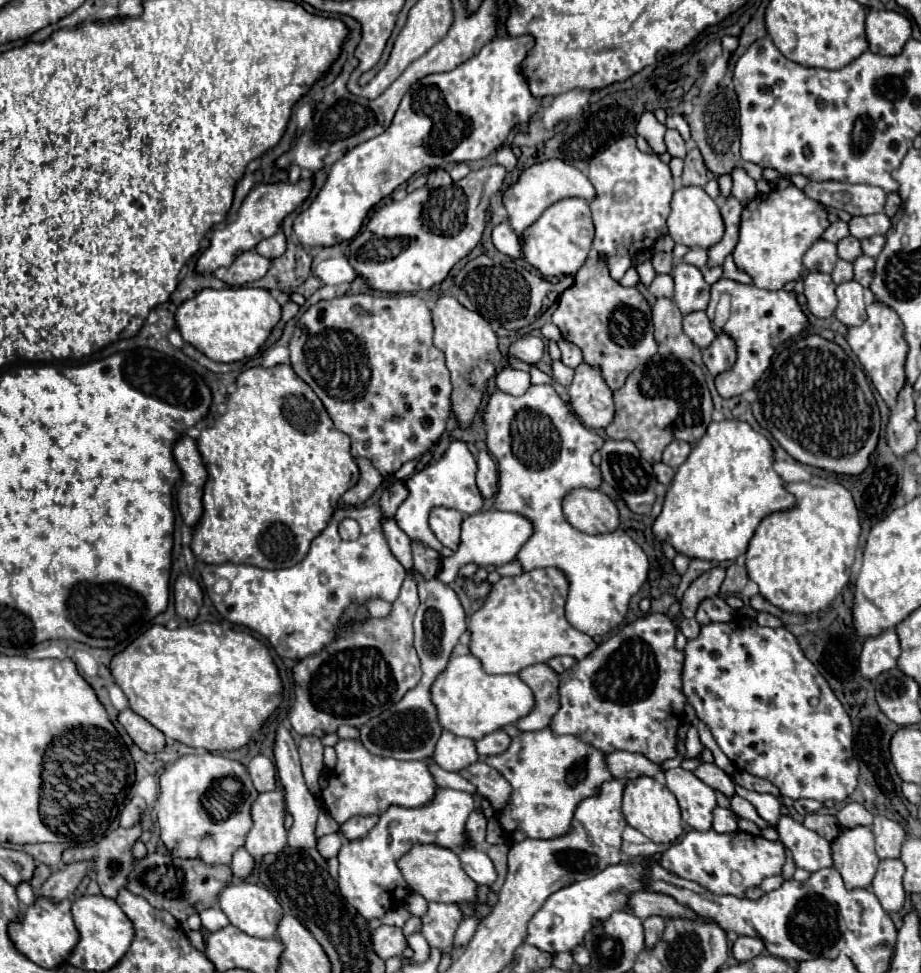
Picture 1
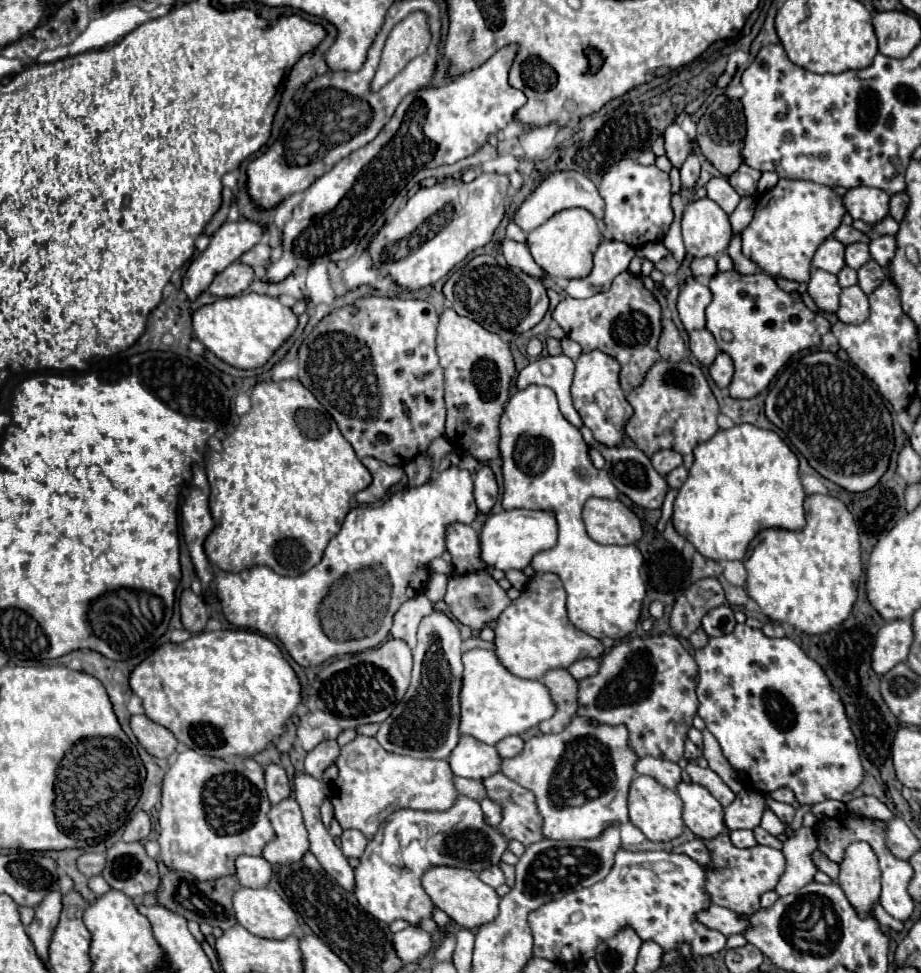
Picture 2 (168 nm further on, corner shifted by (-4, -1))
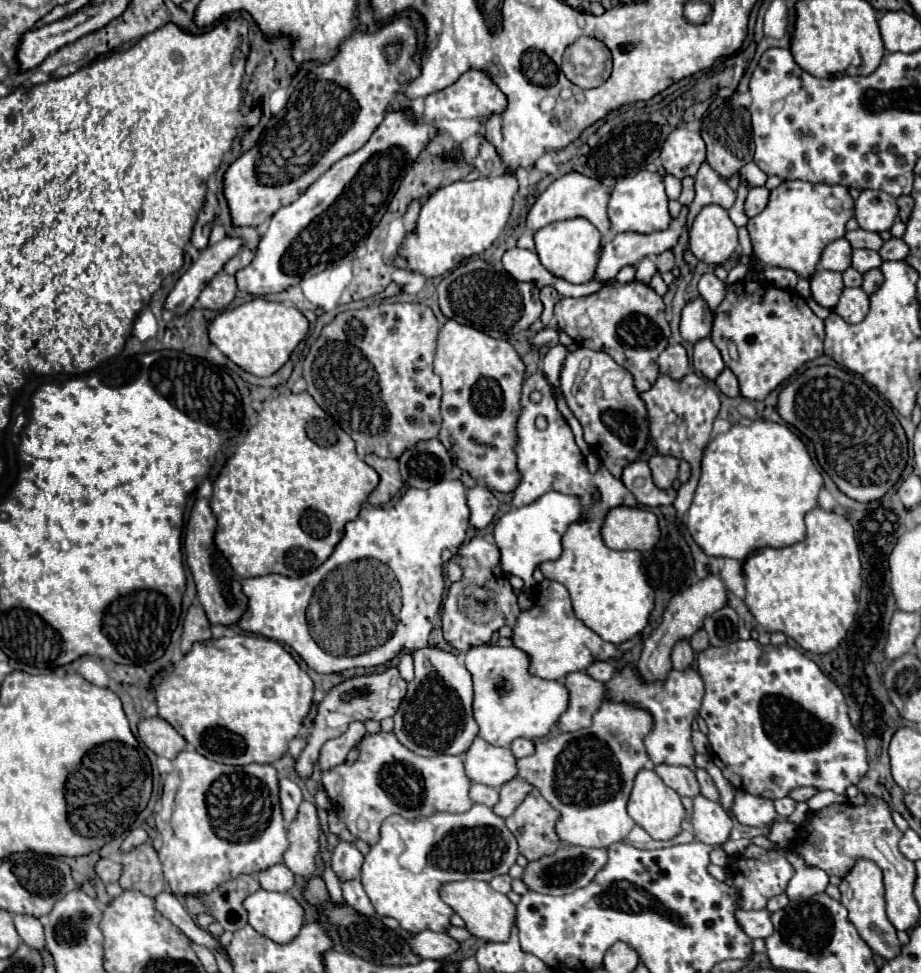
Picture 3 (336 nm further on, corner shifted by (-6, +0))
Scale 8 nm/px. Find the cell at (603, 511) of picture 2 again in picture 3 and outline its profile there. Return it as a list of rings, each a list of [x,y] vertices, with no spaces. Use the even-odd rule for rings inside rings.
[[[615,507],[607,513],[607,519],[601,529],[603,541],[611,549],[621,551],[649,551],[661,539],[657,515],[643,509]]]

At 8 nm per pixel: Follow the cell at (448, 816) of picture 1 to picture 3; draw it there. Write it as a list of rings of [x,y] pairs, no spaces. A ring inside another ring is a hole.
[[[473,805],[467,813],[435,813],[421,819],[391,815],[381,825],[381,839],[371,845],[369,853],[365,855],[361,883],[379,917],[393,917],[401,923],[403,929],[413,933],[425,929],[447,931],[451,927],[449,919],[453,915],[453,909],[441,901],[439,887],[463,879],[483,879],[489,883],[493,877],[509,873],[509,869],[515,865],[517,855],[519,851],[515,835],[507,829],[505,821],[485,805]]]

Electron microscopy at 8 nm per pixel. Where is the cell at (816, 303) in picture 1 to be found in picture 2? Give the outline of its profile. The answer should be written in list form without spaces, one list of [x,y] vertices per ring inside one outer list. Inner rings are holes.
[[[811,270],[811,280],[809,280],[807,292],[821,312],[837,312],[839,292],[841,292],[837,276],[833,276],[825,270]]]

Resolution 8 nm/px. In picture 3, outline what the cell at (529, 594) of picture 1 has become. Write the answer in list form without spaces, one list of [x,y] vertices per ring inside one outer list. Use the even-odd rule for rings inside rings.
[[[541,581],[537,587],[537,599],[533,609],[521,613],[517,625],[513,627],[513,645],[531,657],[531,673],[541,679],[561,681],[573,671],[585,671],[595,661],[609,661],[623,655],[623,651],[603,641],[595,631],[591,631],[581,619],[575,617],[569,591],[557,581]]]

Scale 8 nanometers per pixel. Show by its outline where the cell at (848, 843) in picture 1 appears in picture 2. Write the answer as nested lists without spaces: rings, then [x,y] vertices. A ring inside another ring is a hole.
[[[853,842],[847,846],[841,862],[839,886],[861,916],[873,910],[881,892],[881,872],[879,860],[867,842]]]

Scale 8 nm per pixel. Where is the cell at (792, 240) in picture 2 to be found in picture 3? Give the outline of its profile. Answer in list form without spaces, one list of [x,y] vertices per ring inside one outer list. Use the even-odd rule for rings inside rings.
[[[783,181],[771,191],[767,207],[747,223],[753,253],[765,265],[791,269],[799,277],[811,277],[825,245],[845,235],[845,223],[853,217],[853,203],[849,189],[843,185]]]

